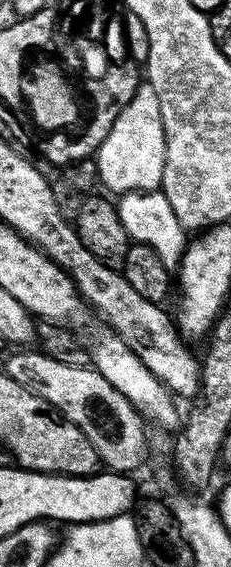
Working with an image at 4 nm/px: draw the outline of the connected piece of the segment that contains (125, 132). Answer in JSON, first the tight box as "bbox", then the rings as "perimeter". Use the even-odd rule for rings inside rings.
{"bbox":[95,84,165,196],"perimeter":[[[148,84],[137,86],[129,95],[129,103],[116,111],[114,126],[95,153],[100,185],[114,190],[117,196],[156,190],[163,180],[165,140],[159,99]]]}

